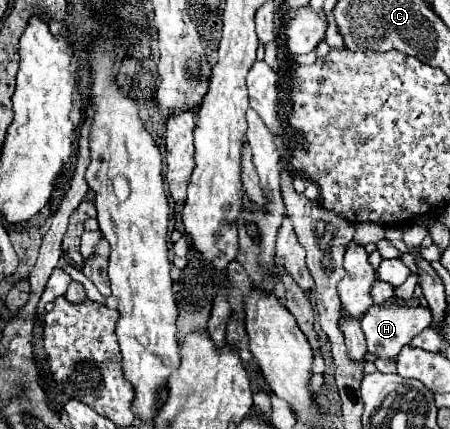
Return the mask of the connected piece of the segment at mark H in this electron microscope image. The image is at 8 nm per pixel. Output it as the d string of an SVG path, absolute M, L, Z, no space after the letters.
M375 305L367 307L365 315L361 317L361 329L365 333L367 349L375 357L397 357L401 347L407 345L415 335L431 325L431 311L425 307L395 307L395 305Z

